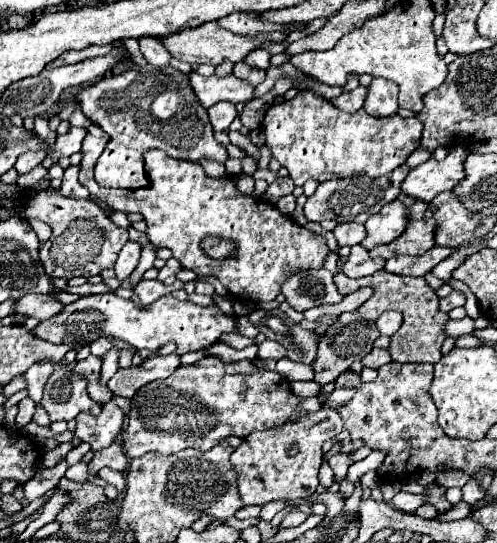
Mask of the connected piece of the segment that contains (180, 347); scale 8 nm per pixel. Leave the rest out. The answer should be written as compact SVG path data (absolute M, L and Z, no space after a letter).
M105 293L105 295L87 295L75 303L69 303L63 309L63 313L51 317L49 321L39 323L33 329L33 333L43 341L75 345L77 349L83 345L91 345L93 339L99 337L115 337L129 343L137 351L147 349L151 353L155 353L167 343L175 343L177 345L175 353L183 355L189 351L211 347L213 343L219 341L223 333L237 333L237 317L225 315L215 305L199 307L191 301L177 301L171 295L165 295L147 307L139 307L131 299L121 299L113 293Z

